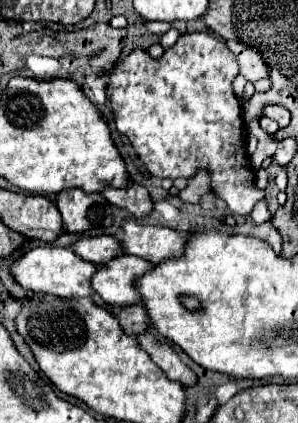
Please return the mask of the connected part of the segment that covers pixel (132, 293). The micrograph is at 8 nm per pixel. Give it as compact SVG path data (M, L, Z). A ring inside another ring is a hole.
M122 254L118 258L114 258L110 264L102 264L98 266L98 276L94 276L92 284L94 284L94 292L112 308L128 308L128 306L140 306L142 304L142 296L136 288L138 280L146 274L152 272L154 264L150 264L148 260L142 260L138 256L130 256L130 254Z

